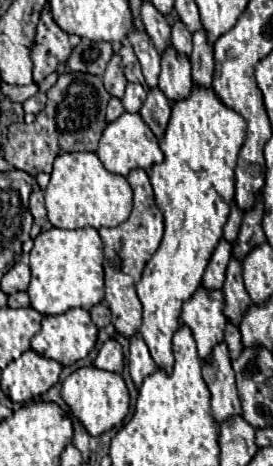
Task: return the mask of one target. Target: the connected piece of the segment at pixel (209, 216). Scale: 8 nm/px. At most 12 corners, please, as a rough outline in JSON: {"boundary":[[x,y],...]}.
{"boundary":[[165,47],[165,159],[147,169],[165,235],[137,295],[171,373],[181,305],[235,197],[247,123]]}

